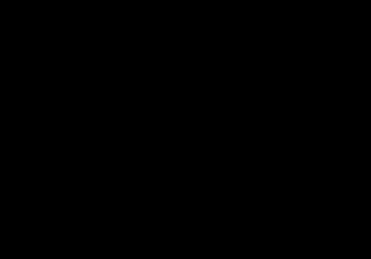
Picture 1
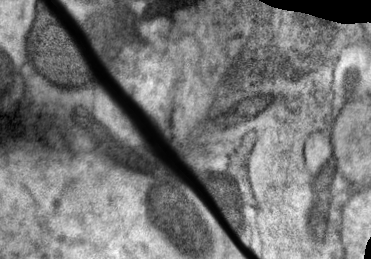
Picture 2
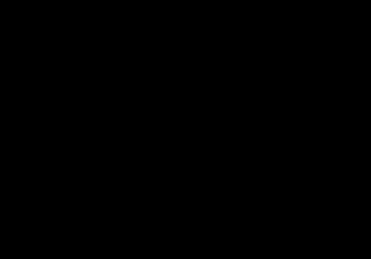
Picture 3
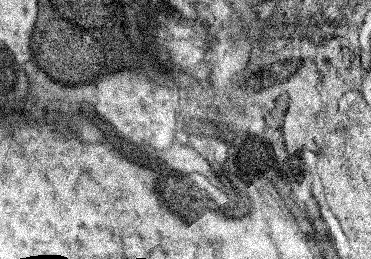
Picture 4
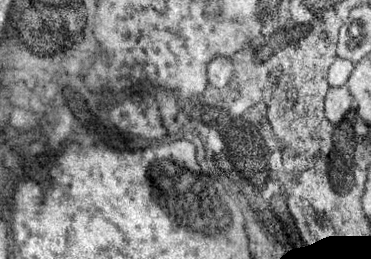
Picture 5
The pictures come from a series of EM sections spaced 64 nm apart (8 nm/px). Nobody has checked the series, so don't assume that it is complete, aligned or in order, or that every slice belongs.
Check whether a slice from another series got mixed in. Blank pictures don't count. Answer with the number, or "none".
none

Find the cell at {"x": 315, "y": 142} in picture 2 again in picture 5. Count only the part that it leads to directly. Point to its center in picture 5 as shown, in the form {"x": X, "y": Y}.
{"x": 338, "y": 101}

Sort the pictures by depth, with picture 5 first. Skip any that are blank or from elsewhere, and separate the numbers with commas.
5, 2, 4

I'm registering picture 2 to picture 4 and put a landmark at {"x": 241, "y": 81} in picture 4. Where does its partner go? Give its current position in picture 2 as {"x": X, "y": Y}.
{"x": 205, "y": 120}

